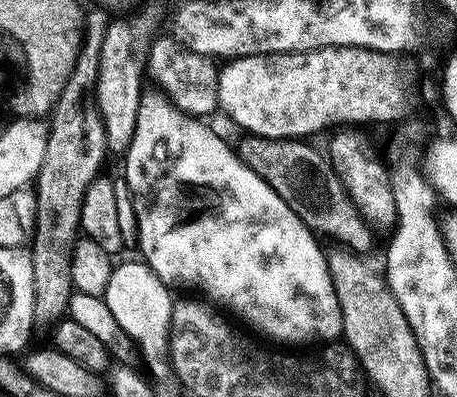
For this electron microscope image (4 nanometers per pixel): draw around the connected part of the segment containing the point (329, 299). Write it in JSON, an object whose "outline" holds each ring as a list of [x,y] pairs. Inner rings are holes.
{"outline":[[[143,94],[139,101],[138,124],[130,147],[126,150],[126,187],[134,194],[134,219],[138,222],[138,243],[142,246],[141,258],[162,278],[167,285],[187,283],[190,287],[203,287],[215,304],[227,303],[234,311],[239,311],[258,331],[263,331],[270,339],[279,339],[282,343],[310,343],[313,339],[334,341],[343,334],[344,312],[338,304],[338,295],[334,292],[330,265],[327,256],[318,248],[319,240],[313,231],[309,231],[300,221],[300,217],[280,198],[264,180],[242,161],[237,150],[230,147],[210,127],[205,127],[198,119],[189,119],[183,108],[175,105],[165,94]]]}

